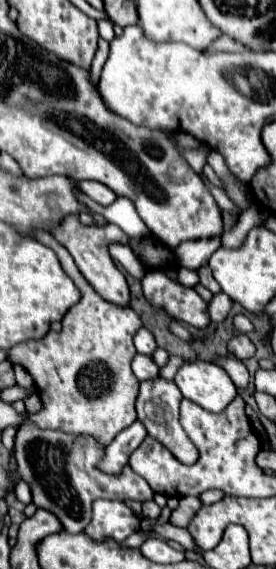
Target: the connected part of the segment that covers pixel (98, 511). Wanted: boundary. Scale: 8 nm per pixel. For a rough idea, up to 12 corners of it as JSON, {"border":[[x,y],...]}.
{"border":[[96,499],[84,533],[124,541],[140,519],[126,503]]}

